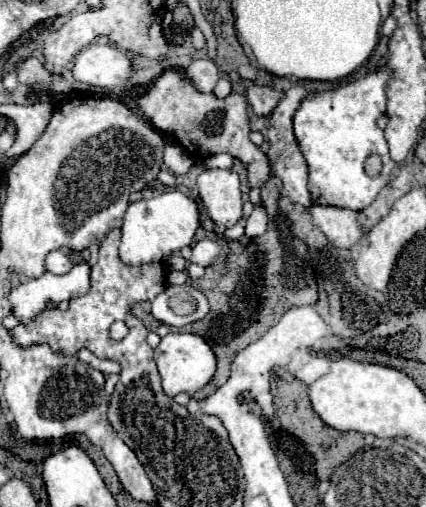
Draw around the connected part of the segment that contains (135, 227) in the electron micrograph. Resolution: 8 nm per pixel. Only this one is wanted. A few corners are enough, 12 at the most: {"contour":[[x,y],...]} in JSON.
{"contour":[[172,189],[128,205],[120,259],[166,261],[200,227]]}

